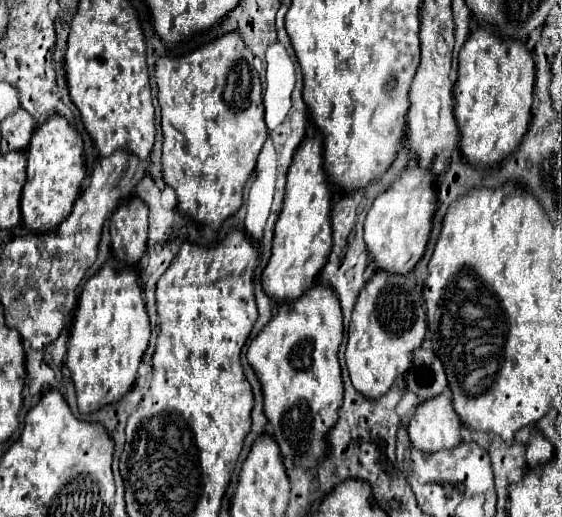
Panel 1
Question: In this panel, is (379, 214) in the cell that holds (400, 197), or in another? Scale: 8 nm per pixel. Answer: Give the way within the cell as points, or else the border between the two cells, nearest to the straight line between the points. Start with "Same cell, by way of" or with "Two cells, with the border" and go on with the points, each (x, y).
Same cell, by way of (388, 207)

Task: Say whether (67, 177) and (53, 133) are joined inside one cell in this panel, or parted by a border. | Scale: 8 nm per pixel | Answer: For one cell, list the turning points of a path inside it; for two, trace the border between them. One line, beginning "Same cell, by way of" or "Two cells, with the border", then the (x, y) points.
Same cell, by way of (67, 161)

